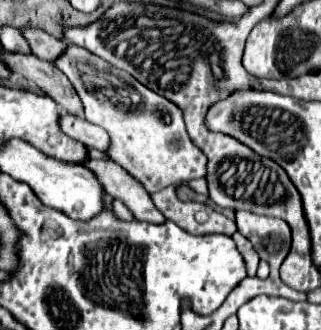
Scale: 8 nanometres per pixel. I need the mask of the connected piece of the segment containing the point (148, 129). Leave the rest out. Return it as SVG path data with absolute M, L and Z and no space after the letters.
M68 43L68 51L60 57L60 61L56 61L56 67L66 73L80 95L84 117L108 131L110 159L132 173L148 193L204 177L208 159L190 141L182 111L172 101L144 87L130 73L112 67L72 43Z

